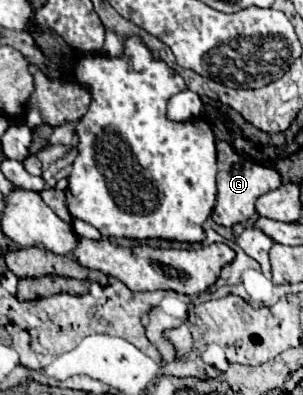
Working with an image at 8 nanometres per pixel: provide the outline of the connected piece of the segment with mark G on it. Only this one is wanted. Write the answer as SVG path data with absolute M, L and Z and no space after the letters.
M218 142L216 148L218 148L218 178L216 178L218 198L216 198L216 208L212 212L212 220L216 224L230 228L236 222L244 222L244 220L252 218L256 198L260 194L280 186L282 180L276 170L262 166L262 164L256 164L256 162L248 162L242 156L238 156L228 142Z

